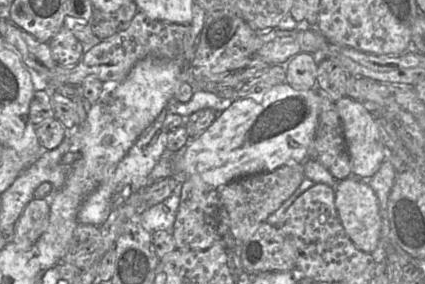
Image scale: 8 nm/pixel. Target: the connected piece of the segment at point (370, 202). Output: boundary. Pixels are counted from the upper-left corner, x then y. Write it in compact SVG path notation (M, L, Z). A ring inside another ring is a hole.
M354 177L338 181L334 192L335 207L346 235L359 250L371 254L379 243L381 231L375 192Z

